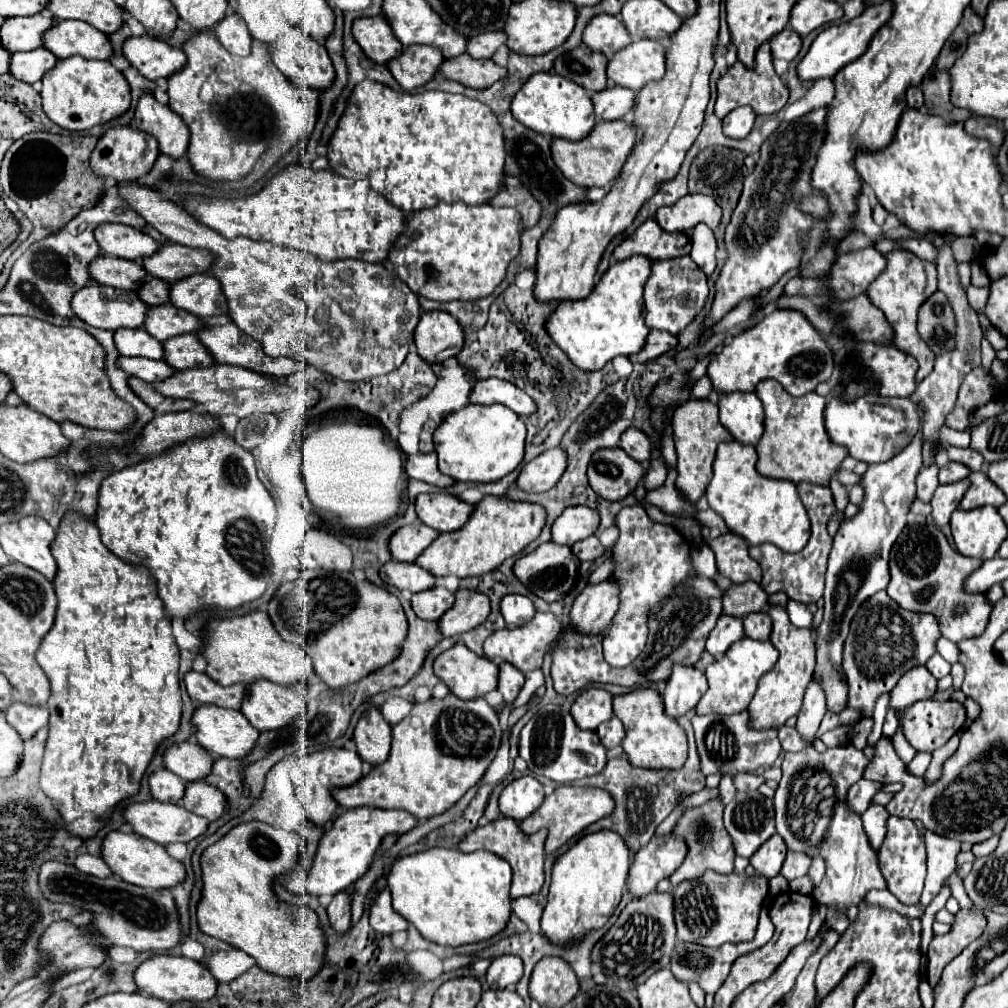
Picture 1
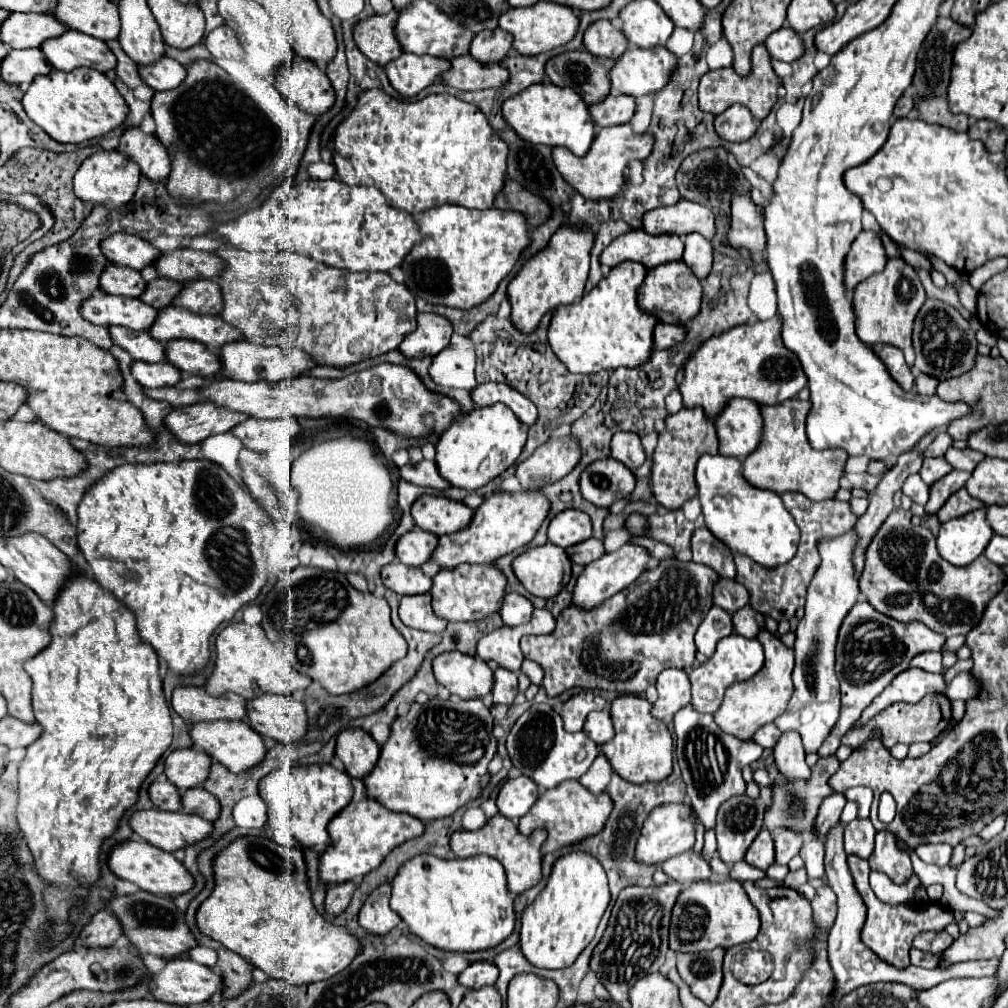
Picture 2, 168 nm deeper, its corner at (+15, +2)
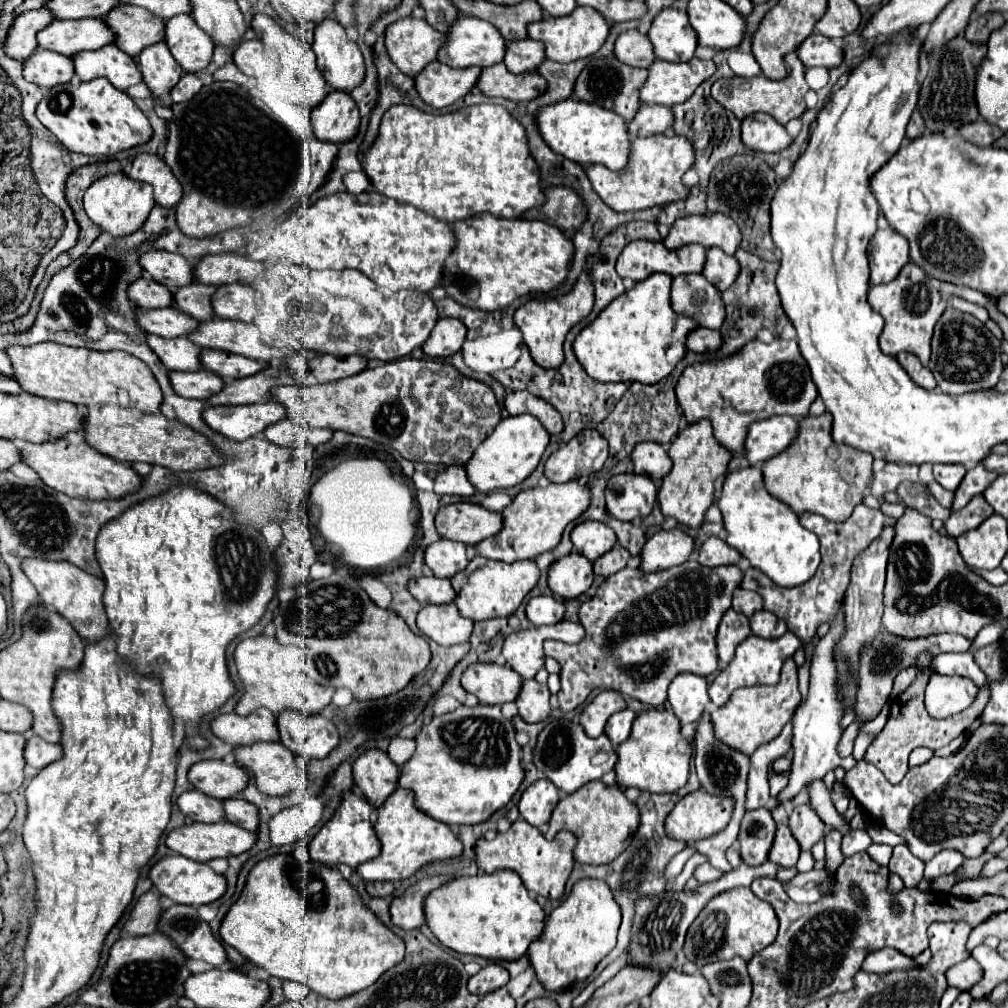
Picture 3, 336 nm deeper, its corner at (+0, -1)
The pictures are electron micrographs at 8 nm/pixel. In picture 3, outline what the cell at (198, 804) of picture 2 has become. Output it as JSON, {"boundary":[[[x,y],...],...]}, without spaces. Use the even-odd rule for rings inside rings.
{"boundary":[[[234,797],[234,799],[228,799],[224,801],[224,811],[226,811],[226,817],[228,821],[256,833],[258,831],[258,825],[260,825],[260,813],[258,813],[258,807],[248,803],[246,799],[242,797]]]}

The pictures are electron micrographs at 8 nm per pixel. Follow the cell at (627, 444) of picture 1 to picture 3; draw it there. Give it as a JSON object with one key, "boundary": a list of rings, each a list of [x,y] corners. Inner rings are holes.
{"boundary":[[[640,443],[636,447],[636,451],[632,453],[632,463],[634,463],[634,471],[638,475],[646,475],[650,479],[662,479],[664,475],[668,475],[672,461],[666,453],[666,449],[658,443]]]}

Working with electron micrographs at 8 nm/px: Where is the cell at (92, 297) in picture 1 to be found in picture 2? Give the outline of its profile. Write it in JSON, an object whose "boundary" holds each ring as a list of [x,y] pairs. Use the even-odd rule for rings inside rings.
{"boundary":[[[99,290],[89,296],[89,300],[81,302],[81,316],[99,326],[117,324],[133,330],[147,330],[153,324],[157,310],[143,304],[139,298],[113,296]]]}

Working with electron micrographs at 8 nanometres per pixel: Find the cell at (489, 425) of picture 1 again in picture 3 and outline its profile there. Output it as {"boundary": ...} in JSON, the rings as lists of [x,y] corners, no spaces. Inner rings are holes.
{"boundary":[[[532,415],[506,417],[474,451],[472,459],[466,463],[466,473],[470,483],[480,493],[492,493],[496,489],[508,489],[522,483],[540,463],[550,435],[546,427]]]}

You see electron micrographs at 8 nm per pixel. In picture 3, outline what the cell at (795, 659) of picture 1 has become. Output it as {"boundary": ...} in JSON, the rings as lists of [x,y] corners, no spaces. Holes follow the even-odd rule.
{"boundary":[[[788,659],[782,667],[780,681],[776,685],[754,685],[754,687],[744,687],[736,689],[728,703],[724,707],[718,707],[710,713],[712,725],[714,725],[714,735],[720,739],[720,743],[726,743],[728,747],[752,755],[760,743],[768,743],[774,739],[782,727],[792,719],[796,707],[800,705],[800,691],[798,691],[798,667],[792,659]]]}

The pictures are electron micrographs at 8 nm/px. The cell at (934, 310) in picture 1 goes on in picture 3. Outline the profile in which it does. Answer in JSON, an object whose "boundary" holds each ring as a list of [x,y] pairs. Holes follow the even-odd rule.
{"boundary":[[[948,307],[932,337],[932,357],[928,369],[932,371],[942,393],[968,393],[980,389],[992,389],[1002,375],[1000,341],[978,319],[970,319],[966,313]]]}

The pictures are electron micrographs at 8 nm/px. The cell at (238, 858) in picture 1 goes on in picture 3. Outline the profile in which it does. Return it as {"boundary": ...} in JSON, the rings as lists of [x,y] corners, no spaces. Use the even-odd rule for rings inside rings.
{"boundary":[[[272,855],[254,865],[240,899],[230,907],[222,921],[220,935],[256,967],[266,969],[270,977],[298,981],[328,999],[342,999],[364,991],[376,983],[388,967],[394,967],[404,959],[404,941],[362,903],[358,891],[340,875],[340,871],[314,861],[300,865],[294,855]]]}

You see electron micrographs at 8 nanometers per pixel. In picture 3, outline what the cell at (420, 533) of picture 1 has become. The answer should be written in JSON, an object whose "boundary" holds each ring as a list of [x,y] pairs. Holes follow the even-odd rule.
{"boundary":[[[440,539],[426,549],[424,561],[426,561],[426,567],[436,577],[452,577],[468,565],[466,563],[468,561],[466,545],[448,541],[448,539]]]}

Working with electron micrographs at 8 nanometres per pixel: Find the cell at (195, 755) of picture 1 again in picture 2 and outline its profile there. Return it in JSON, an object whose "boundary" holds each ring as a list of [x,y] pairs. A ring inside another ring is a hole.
{"boundary":[[[181,748],[173,750],[165,758],[165,776],[179,790],[187,790],[205,782],[209,776],[209,766],[211,758],[205,752],[195,748]]]}

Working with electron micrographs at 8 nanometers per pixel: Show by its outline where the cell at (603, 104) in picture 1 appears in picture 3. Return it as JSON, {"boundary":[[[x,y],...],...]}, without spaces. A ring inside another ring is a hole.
{"boundary":[[[640,105],[636,117],[628,123],[628,133],[632,139],[668,133],[674,127],[674,113],[670,107]]]}

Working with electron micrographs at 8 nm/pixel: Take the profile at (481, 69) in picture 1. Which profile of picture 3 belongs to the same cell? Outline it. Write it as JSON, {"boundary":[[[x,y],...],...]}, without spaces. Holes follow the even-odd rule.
{"boundary":[[[504,63],[486,67],[478,79],[478,89],[488,97],[504,97],[510,101],[530,101],[546,91],[546,79],[540,73],[510,73]]]}

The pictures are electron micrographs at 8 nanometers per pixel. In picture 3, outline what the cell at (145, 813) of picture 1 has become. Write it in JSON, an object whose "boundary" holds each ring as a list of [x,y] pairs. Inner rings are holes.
{"boundary":[[[194,823],[194,825],[184,825],[174,829],[172,833],[168,833],[166,837],[166,847],[172,851],[178,851],[180,855],[206,863],[210,859],[216,857],[232,857],[232,855],[240,855],[246,853],[254,847],[254,843],[258,841],[256,833],[250,833],[242,827],[236,827],[234,823],[212,823],[212,825],[204,825],[204,823]]]}

